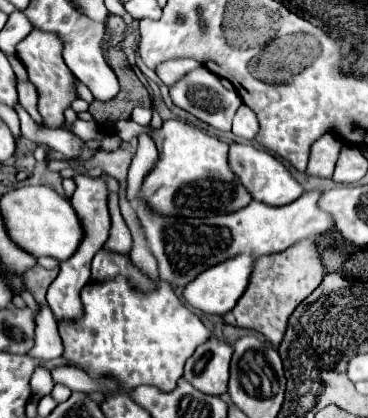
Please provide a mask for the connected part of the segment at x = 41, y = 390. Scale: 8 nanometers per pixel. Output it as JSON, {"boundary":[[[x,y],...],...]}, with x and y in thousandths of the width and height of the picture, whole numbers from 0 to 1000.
{"boundary":[[[103,880],[103,885],[87,895],[82,923],[87,923],[87,943],[92,943],[98,952],[114,952],[114,947],[136,943],[136,938],[141,938],[141,923],[147,923],[136,890],[120,885],[120,880]]]}

